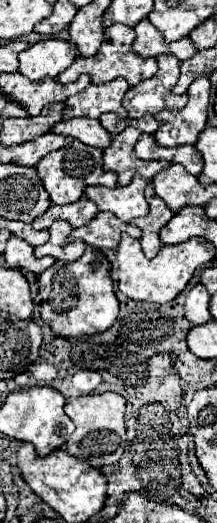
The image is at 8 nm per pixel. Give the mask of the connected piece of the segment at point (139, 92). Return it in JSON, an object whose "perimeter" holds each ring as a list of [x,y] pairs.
{"perimeter":[[[158,55],[160,69],[154,77],[130,87],[124,95],[124,109],[130,119],[140,119],[146,113],[158,113],[162,109],[180,109],[188,103],[188,95],[174,95],[172,87],[178,83],[180,61],[174,55]]]}

